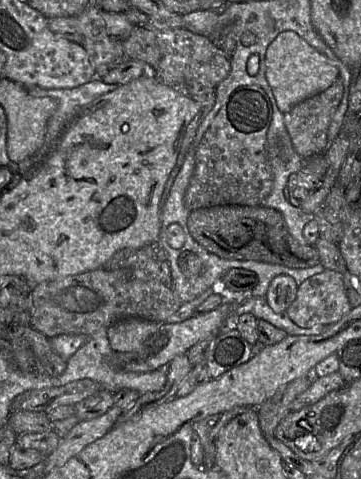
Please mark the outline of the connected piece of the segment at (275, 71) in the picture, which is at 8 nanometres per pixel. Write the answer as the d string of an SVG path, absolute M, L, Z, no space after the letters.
M294 31L281 32L267 48L266 79L283 114L328 89L338 77L338 68Z

